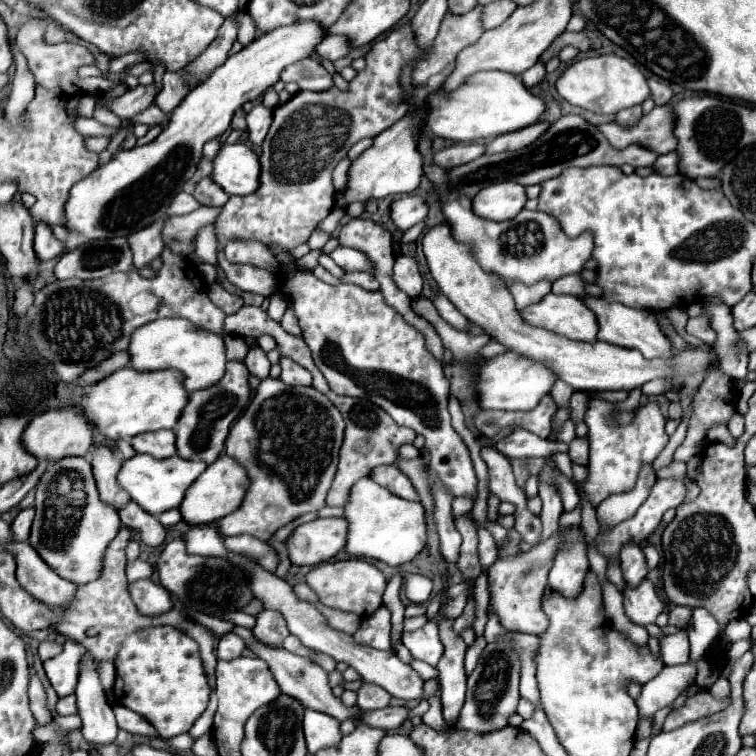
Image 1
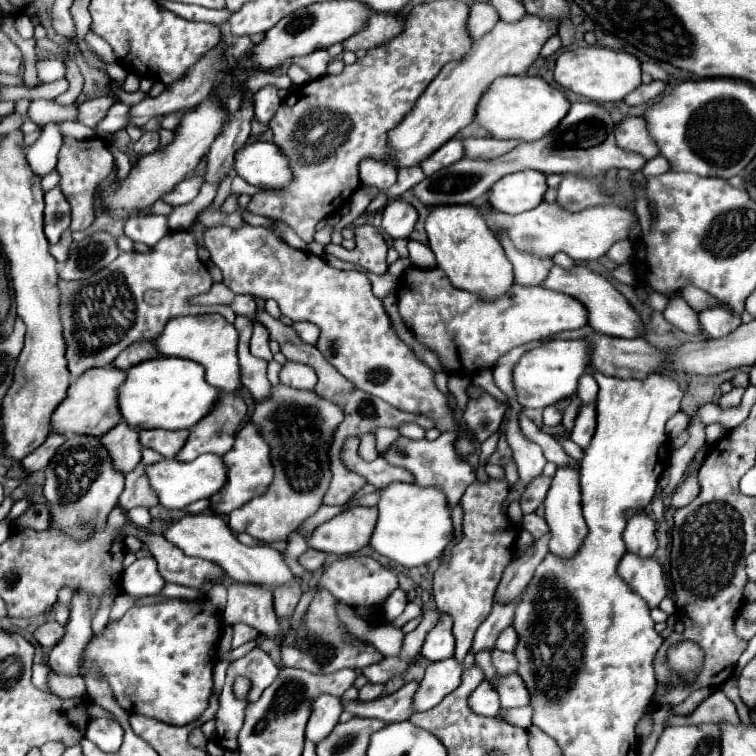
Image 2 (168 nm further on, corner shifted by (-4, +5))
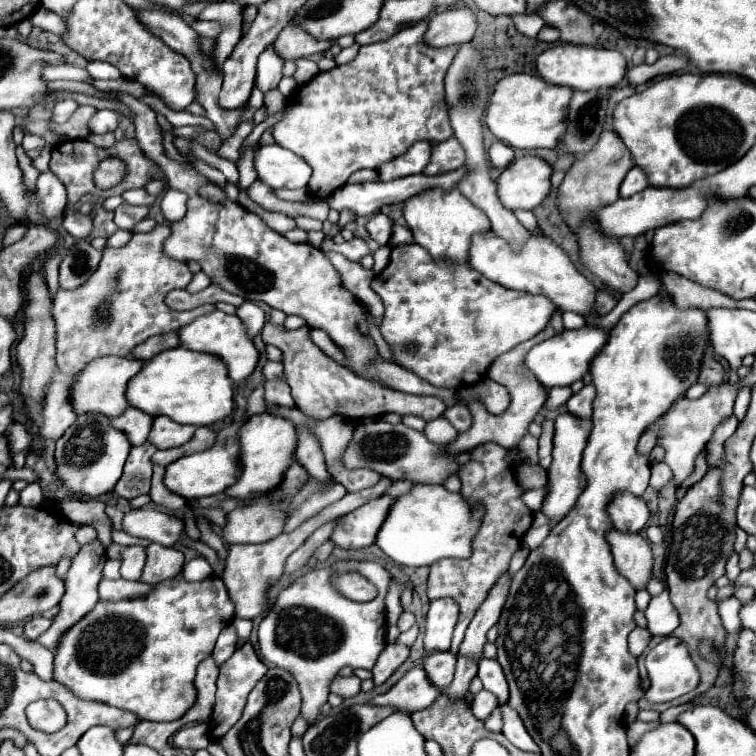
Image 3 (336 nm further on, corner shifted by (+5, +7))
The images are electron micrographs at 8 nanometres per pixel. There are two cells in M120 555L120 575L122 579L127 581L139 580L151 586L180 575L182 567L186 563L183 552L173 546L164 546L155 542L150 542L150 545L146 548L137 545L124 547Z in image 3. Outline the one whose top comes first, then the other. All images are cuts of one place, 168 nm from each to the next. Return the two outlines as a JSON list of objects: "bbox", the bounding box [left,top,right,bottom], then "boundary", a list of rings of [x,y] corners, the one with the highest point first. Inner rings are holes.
[{"bbox":[138,542,186,586],"boundary":[[[150,542],[146,547],[146,555],[142,575],[138,580],[151,586],[180,575],[186,563],[183,552],[173,546],[164,546],[155,542]]]},{"bbox":[120,545,147,581],"boundary":[[[137,545],[124,547],[120,555],[120,575],[122,579],[137,581],[141,578],[147,559],[146,548]]]}]

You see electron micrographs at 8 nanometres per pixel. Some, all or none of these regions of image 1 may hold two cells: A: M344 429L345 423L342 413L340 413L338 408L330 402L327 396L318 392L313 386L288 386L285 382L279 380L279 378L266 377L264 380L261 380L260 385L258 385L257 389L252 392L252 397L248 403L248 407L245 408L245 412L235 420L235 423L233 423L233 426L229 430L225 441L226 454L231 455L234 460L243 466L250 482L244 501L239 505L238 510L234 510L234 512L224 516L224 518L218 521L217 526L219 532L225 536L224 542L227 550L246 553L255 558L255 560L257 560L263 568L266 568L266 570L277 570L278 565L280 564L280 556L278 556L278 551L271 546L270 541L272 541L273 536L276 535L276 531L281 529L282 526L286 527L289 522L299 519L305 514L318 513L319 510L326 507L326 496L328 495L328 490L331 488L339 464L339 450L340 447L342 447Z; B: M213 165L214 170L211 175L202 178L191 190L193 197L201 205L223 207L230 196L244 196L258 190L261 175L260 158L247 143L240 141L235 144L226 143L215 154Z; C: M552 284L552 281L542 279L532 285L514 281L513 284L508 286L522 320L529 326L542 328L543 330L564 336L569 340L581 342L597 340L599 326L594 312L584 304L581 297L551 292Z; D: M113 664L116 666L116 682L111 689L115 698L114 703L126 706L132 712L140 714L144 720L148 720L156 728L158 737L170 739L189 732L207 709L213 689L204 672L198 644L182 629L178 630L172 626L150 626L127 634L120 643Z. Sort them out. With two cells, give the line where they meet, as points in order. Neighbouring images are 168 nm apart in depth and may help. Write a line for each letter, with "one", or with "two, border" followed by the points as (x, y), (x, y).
A: two, border (225, 537), (249, 534), (269, 543)
B: two, border (211, 175), (213, 180), (230, 195)
C: two, border (550, 292), (534, 302), (519, 311)
D: one

